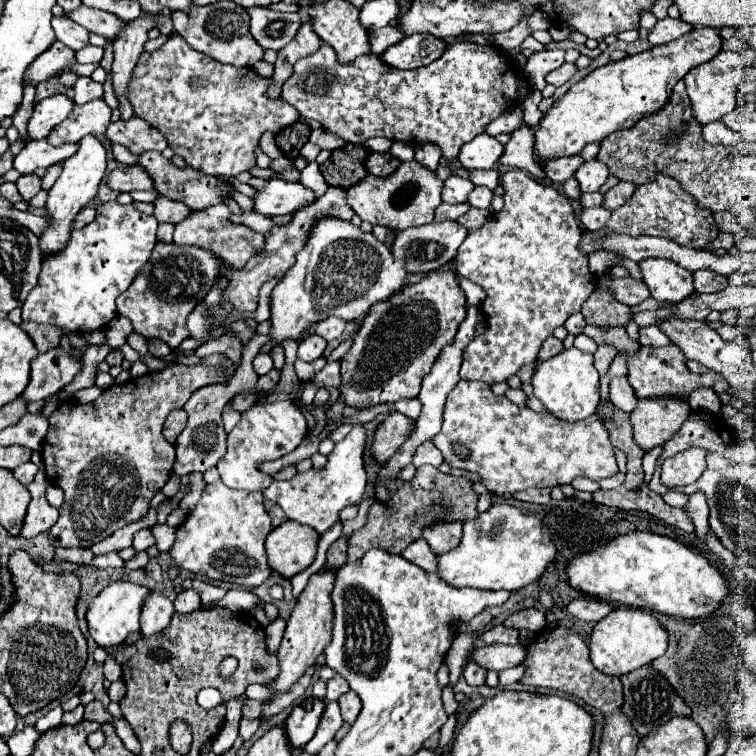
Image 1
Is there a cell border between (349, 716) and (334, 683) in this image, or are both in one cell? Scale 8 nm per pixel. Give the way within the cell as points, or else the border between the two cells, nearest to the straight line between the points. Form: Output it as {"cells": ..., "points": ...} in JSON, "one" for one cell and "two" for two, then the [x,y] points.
{"cells":"two","points":[[338,701],[338,699],[343,694],[345,694],[345,692],[349,692],[350,689]]}

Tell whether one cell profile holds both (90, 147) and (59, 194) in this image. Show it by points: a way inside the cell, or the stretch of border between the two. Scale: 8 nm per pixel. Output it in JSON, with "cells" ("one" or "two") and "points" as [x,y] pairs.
{"cells":"one","points":[[85,170]]}

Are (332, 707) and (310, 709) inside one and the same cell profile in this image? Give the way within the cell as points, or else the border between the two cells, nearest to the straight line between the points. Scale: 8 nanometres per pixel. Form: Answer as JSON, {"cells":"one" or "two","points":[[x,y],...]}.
{"cells":"two","points":[[304,750],[309,740],[313,739],[326,702]]}

